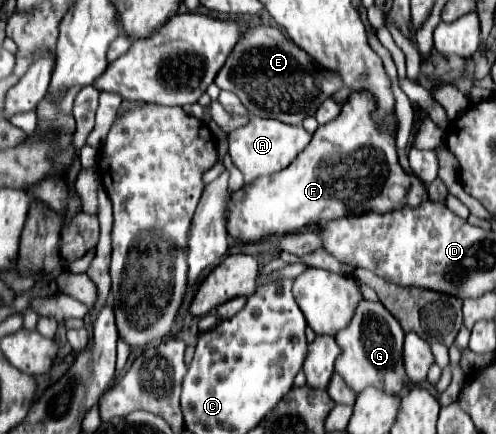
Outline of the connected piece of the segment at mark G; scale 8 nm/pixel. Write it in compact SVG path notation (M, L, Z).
M361 300L355 308L355 314L349 326L337 332L335 340L341 348L341 360L337 360L337 374L345 378L345 382L355 390L361 392L365 386L381 386L389 394L399 394L403 388L403 362L401 362L401 346L403 346L405 332L401 330L397 318L381 304L373 300Z

